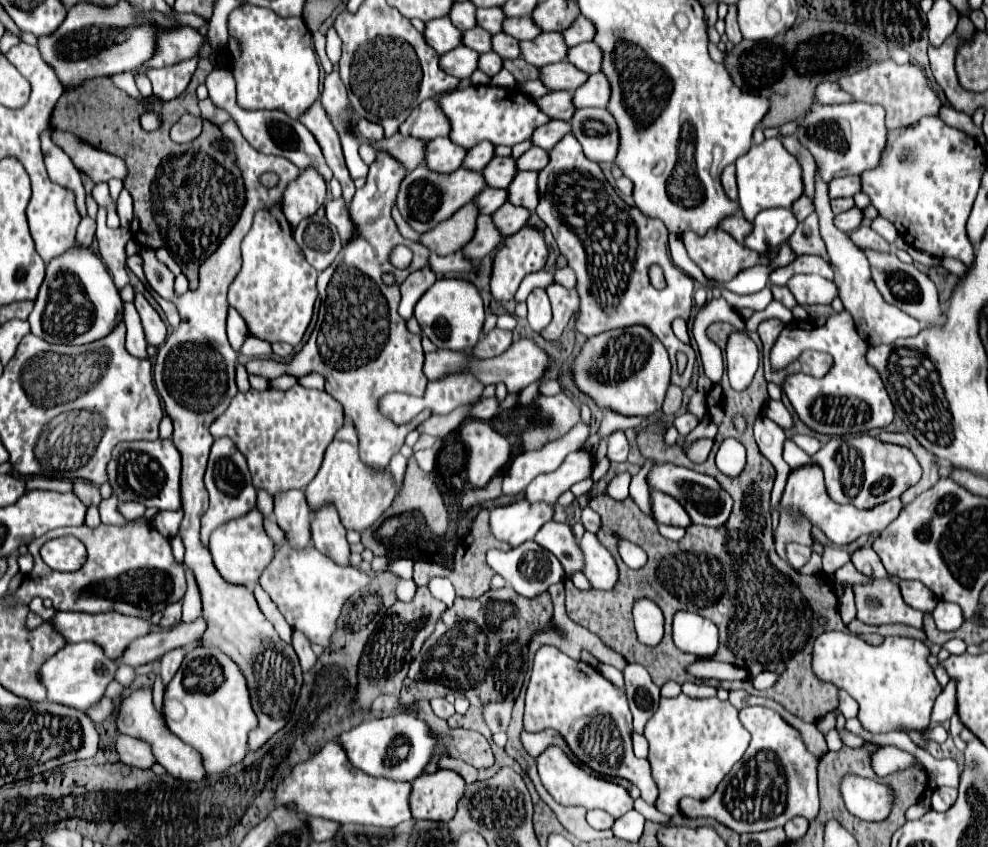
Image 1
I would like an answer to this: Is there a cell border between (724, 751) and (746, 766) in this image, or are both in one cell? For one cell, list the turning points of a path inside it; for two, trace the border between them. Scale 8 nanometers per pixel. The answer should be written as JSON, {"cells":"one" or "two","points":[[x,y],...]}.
{"cells":"two","points":[[697,799],[708,799],[747,750],[751,734],[743,727],[738,716],[739,710]]}

